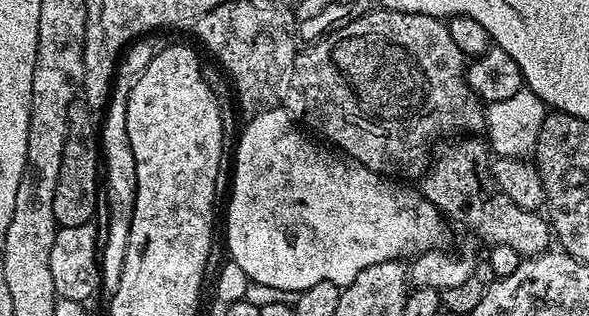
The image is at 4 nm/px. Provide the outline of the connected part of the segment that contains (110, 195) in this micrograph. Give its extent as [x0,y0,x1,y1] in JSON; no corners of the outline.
[100,35,167,296]

